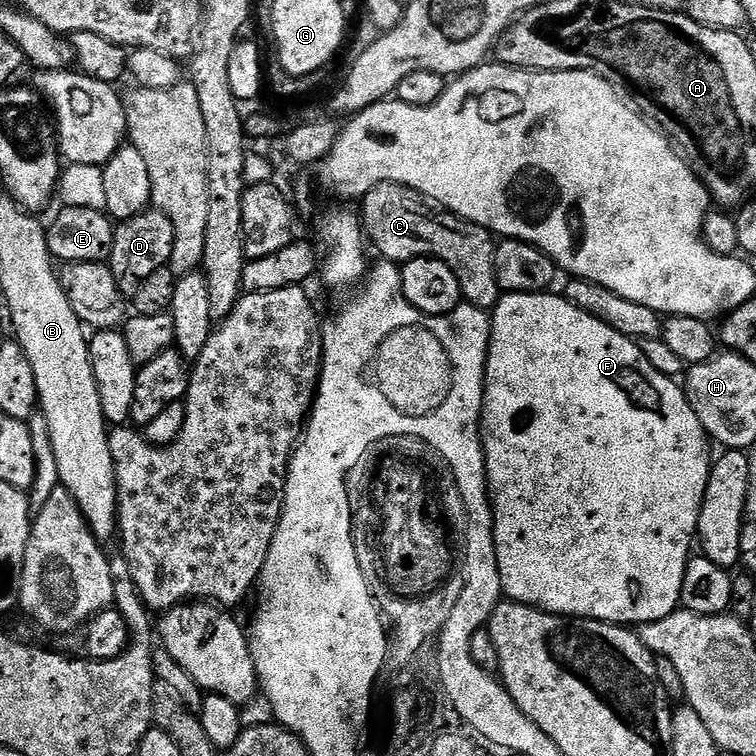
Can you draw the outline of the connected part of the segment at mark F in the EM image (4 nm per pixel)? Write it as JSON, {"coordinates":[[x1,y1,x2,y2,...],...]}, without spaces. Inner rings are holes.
{"coordinates":[[551,291,510,292,501,295,500,301,490,312,492,333,484,367,480,439,484,442,494,546,498,554,498,574,502,578,503,595,513,604,541,608,543,612,552,612,556,616,600,620,604,624,621,626,653,624,681,607,682,582,694,552,694,537,714,452,704,448,704,427,697,422,694,410,688,406,688,396,683,387,677,381,675,384,671,375,665,374,649,360,637,341,590,314,578,312,577,307,565,300,563,295,552,295]]}

